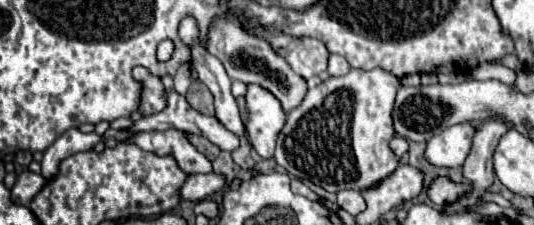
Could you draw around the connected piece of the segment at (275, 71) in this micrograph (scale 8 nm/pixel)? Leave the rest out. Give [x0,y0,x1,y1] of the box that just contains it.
[207,18,307,112]

